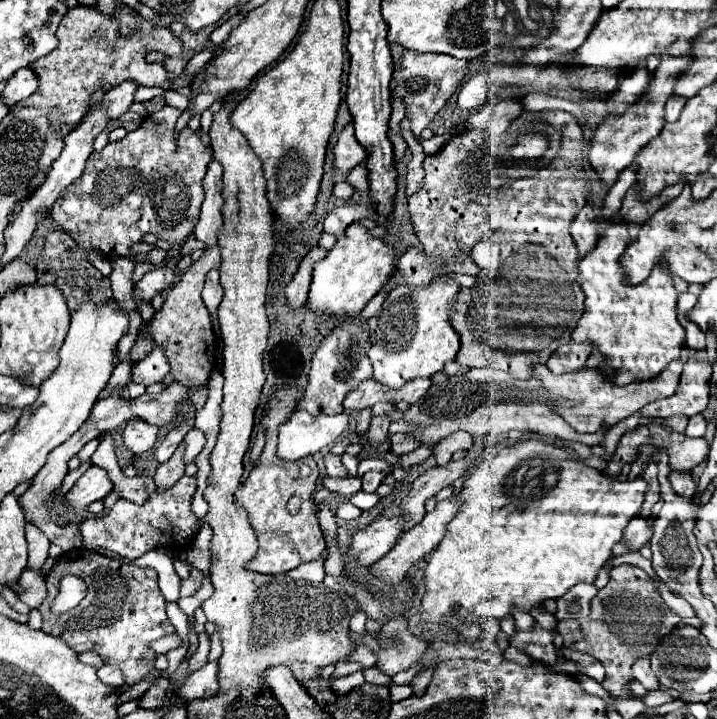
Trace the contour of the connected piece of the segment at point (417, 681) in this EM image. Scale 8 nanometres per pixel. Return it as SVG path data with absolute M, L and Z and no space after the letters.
M423 668L423 670L411 680L411 686L415 688L415 696L419 696L419 694L423 694L423 692L427 690L433 672L435 672L435 668Z

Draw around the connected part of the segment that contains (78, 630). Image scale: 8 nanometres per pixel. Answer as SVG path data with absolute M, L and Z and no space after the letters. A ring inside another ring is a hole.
M77 548L57 558L55 566L45 578L45 586L47 596L39 606L45 634L63 638L77 652L95 650L99 656L109 660L109 664L123 670L127 686L141 682L153 670L157 654L149 648L149 644L175 632L173 624L165 616L165 598L159 592L155 568L121 564L119 560L99 552ZM67 574L75 574L87 584L87 596L77 608L63 614L53 614L51 602L57 596L59 580Z

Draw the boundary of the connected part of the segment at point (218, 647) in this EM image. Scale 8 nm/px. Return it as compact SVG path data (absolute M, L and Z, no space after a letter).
M216 626L215 632L211 636L210 653L208 656L208 662L213 660L218 660L222 654L222 644L220 640L220 630L219 626Z

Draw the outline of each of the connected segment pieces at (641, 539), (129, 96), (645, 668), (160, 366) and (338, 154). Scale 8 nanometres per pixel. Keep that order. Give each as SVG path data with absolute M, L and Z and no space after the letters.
M635 516L627 524L627 528L623 532L623 542L631 544L633 550L639 550L647 540L651 540L651 536L653 536L653 524L651 524L651 520Z
M125 80L119 86L115 86L111 92L107 92L107 98L105 98L103 104L105 104L105 110L107 110L109 118L119 118L129 110L137 88L139 88L137 82Z
M639 658L637 664L633 664L633 676L649 690L657 690L659 688L659 680L653 678L651 670L649 670L649 660L647 658Z
M155 346L143 360L133 364L131 380L139 384L155 384L169 372L169 360L163 346Z
M349 122L343 132L339 134L339 140L333 148L335 154L335 166L343 172L349 172L351 168L355 168L357 164L365 162L367 158L367 150L359 144L359 140L353 134L353 122Z

